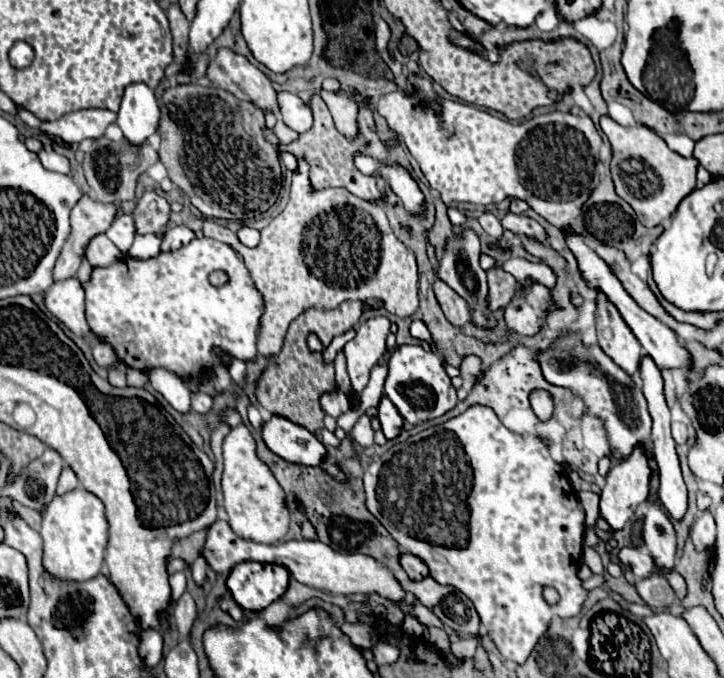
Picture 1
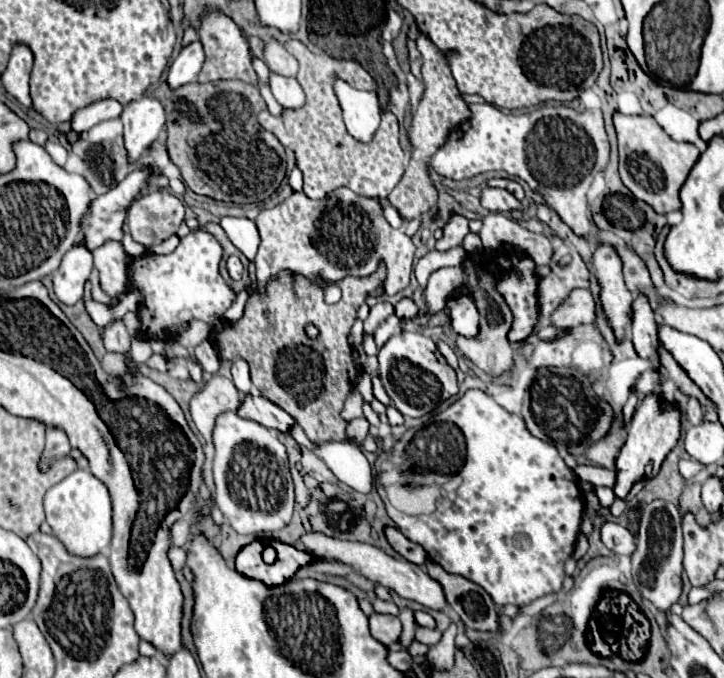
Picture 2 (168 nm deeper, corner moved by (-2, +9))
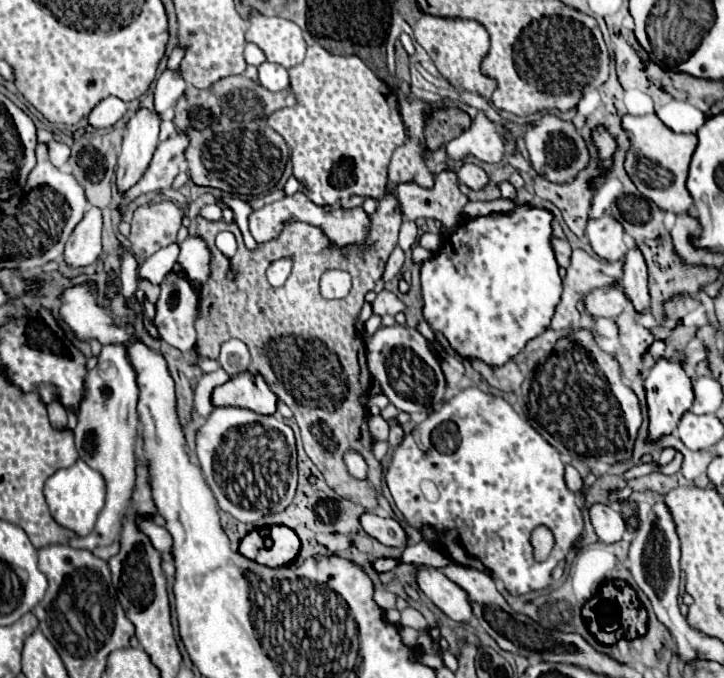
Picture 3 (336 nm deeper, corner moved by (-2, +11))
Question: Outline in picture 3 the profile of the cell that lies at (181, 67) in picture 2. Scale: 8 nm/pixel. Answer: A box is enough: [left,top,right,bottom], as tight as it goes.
[155,71,185,113]

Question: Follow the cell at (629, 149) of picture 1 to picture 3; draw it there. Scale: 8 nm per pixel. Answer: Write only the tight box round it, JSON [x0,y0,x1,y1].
[621,113,697,213]

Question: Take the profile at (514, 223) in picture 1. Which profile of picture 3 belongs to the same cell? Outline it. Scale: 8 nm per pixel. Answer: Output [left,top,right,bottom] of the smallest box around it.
[457,163,489,191]

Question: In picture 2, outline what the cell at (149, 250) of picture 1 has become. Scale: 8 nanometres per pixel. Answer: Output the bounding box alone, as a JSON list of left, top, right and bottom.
[123,234,145,257]

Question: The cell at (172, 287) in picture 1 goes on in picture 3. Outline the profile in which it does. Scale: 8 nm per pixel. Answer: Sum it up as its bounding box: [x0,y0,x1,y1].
[177,237,211,293]

